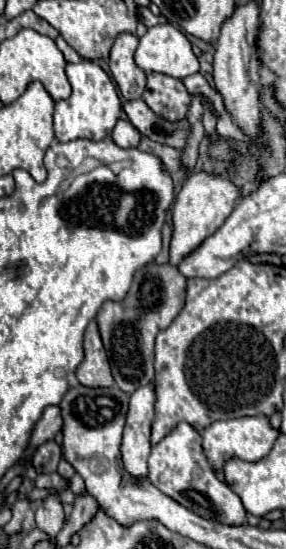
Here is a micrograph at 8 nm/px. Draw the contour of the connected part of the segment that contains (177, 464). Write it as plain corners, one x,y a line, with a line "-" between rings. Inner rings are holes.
177,423
169,431
169,435
165,435
163,441
159,441
151,449
147,477
159,491
163,491
165,495
169,495
203,519
221,525
247,525
247,509
243,507
239,495
235,495
223,481
217,479
203,453
201,435
189,423

